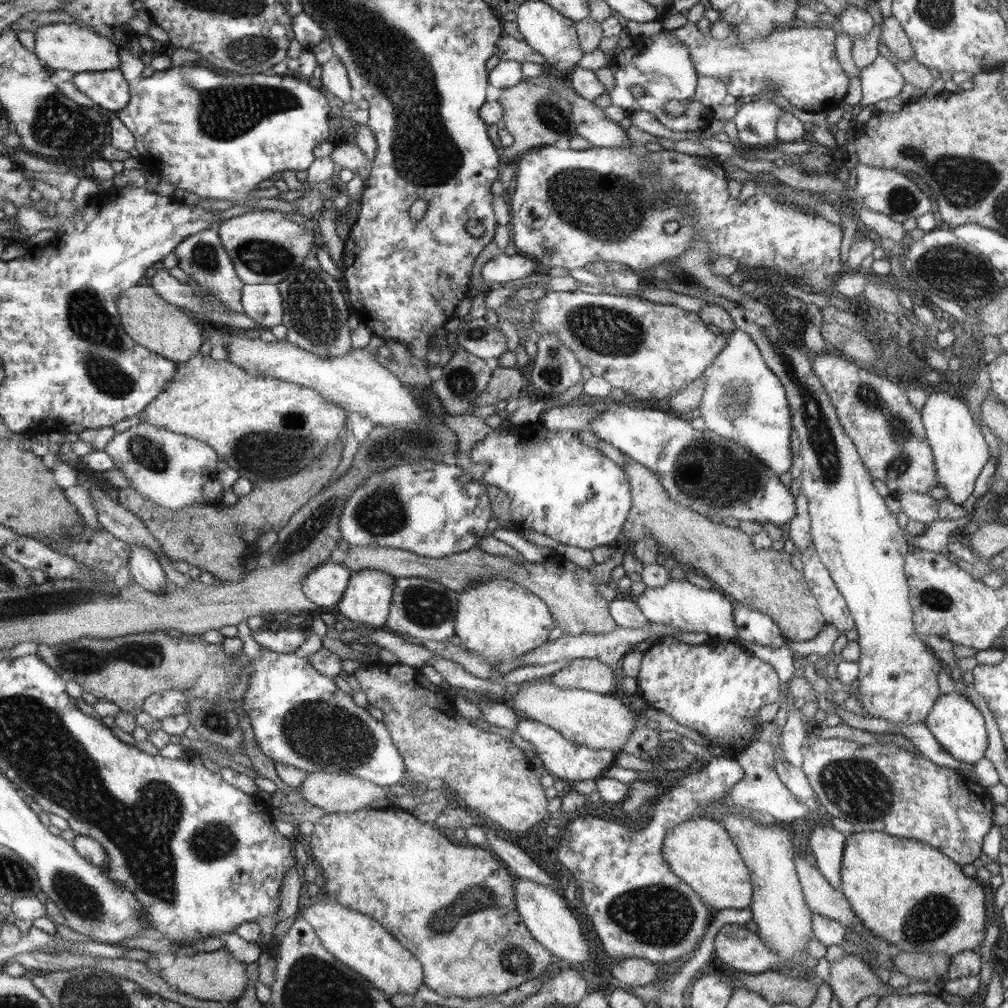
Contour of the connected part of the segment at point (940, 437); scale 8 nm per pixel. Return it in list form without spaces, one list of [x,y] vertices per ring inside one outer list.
[[[941,388],[927,396],[921,409],[921,419],[935,458],[938,486],[948,490],[948,499],[952,503],[963,505],[973,494],[974,482],[991,456],[980,425],[974,420],[964,398],[958,398]]]

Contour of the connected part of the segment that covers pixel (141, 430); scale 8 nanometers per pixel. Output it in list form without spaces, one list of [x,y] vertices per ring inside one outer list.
[[[141,422],[123,432],[116,433],[105,448],[116,469],[121,470],[129,480],[129,487],[139,492],[148,500],[163,505],[166,509],[179,510],[194,504],[204,503],[203,486],[218,474],[220,462],[216,451],[207,444],[188,436],[179,435],[153,424]]]

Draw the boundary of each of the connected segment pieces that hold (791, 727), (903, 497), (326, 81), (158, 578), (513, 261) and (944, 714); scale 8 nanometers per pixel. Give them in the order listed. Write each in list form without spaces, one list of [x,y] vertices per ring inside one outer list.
[[[789,698],[789,716],[781,730],[781,741],[779,742],[779,752],[781,758],[789,762],[794,768],[801,768],[803,765],[804,752],[800,752],[800,713],[791,714],[794,699]]]
[[[912,491],[898,492],[896,495],[902,504],[902,512],[910,521],[918,521],[928,526],[938,520],[938,501],[931,495]]]
[[[336,54],[332,56],[330,61],[320,66],[316,75],[322,80],[322,84],[329,95],[334,94],[344,104],[355,102],[354,91],[350,85],[346,67],[342,65]]]
[[[131,546],[130,570],[133,583],[143,586],[150,592],[163,592],[166,587],[166,574],[156,555],[146,547]]]
[[[503,251],[498,252],[480,268],[480,274],[484,280],[502,284],[540,272],[538,261],[533,258],[519,253],[510,256]]]
[[[958,691],[941,694],[933,704],[925,724],[944,750],[952,754],[956,760],[974,764],[985,757],[985,750],[989,745],[985,718],[976,705]]]

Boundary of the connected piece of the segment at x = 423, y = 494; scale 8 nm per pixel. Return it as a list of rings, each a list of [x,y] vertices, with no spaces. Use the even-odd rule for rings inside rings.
[[[415,460],[375,472],[364,480],[344,505],[339,528],[342,530],[342,539],[351,546],[396,548],[418,556],[444,558],[467,552],[477,546],[476,542],[480,538],[486,537],[488,520],[492,514],[490,500],[486,496],[486,487],[474,482],[472,476],[458,465]]]

